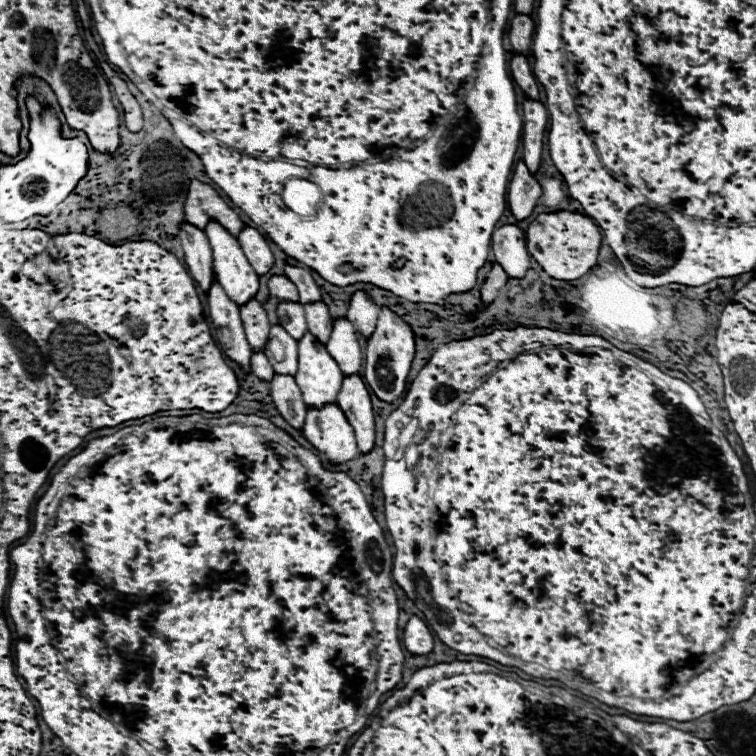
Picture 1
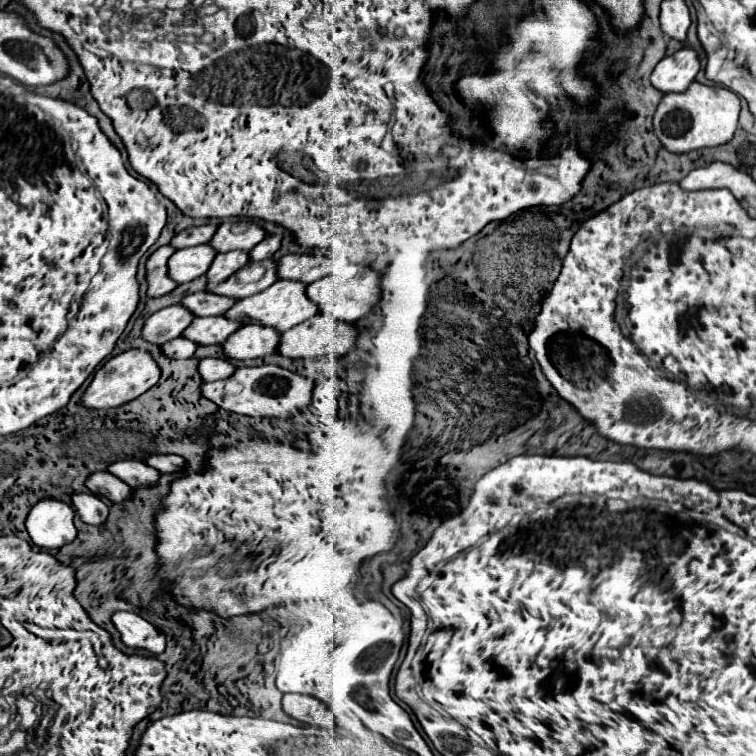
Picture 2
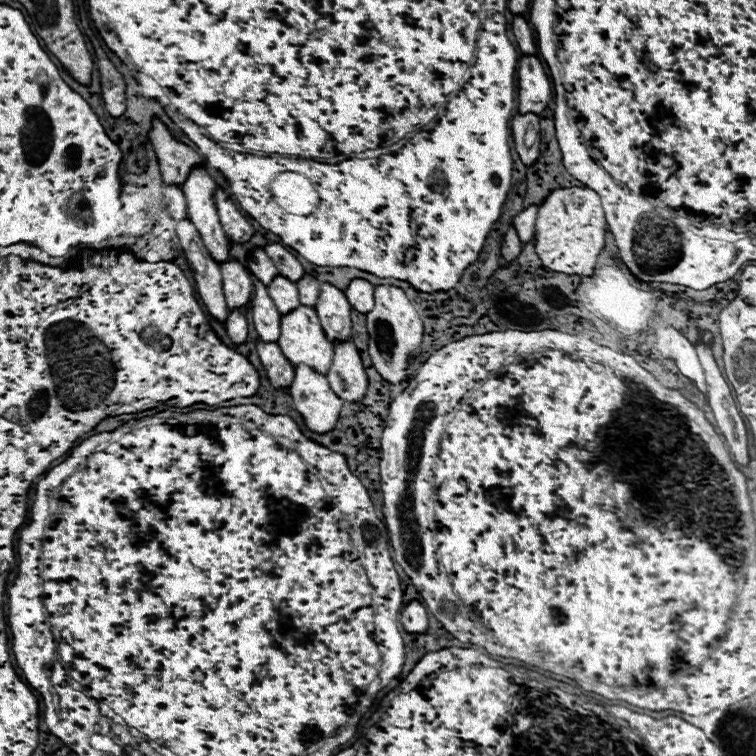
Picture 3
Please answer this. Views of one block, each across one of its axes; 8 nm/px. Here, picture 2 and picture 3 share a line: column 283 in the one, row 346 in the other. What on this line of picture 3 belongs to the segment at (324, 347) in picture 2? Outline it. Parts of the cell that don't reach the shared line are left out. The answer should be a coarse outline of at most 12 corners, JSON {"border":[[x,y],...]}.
{"border":[[352,342],[334,344],[330,388],[346,402],[366,396],[368,376]]}

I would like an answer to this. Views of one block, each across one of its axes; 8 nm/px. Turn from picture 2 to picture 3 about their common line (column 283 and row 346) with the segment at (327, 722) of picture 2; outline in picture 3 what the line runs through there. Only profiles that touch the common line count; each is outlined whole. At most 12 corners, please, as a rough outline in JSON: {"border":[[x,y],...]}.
{"border":[[696,346],[716,424],[748,464],[748,432],[708,346]]}

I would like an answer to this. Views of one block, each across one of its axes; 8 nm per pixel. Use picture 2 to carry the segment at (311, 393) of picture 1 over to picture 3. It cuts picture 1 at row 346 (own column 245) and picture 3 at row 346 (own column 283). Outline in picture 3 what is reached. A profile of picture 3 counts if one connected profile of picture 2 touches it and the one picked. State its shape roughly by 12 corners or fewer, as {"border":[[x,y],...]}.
{"border":[[314,308],[282,316],[280,348],[292,366],[326,374],[334,348]]}

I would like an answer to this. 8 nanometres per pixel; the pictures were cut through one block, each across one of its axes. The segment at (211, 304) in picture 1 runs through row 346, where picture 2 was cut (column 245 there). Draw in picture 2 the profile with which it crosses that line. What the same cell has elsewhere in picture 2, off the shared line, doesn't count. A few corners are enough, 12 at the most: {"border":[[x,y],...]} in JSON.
{"border":[[252,220],[222,222],[208,242],[216,252],[252,250],[266,232]]}

